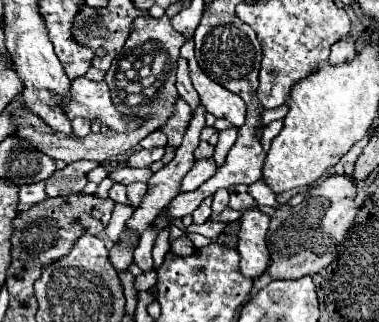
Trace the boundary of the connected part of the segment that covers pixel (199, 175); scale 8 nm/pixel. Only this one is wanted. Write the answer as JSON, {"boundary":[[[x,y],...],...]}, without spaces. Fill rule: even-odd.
{"boundary":[[[204,158],[204,160],[196,160],[196,164],[192,166],[190,174],[184,176],[182,180],[182,192],[188,190],[196,190],[204,180],[208,180],[210,176],[214,176],[216,172],[216,160],[214,158]]]}

